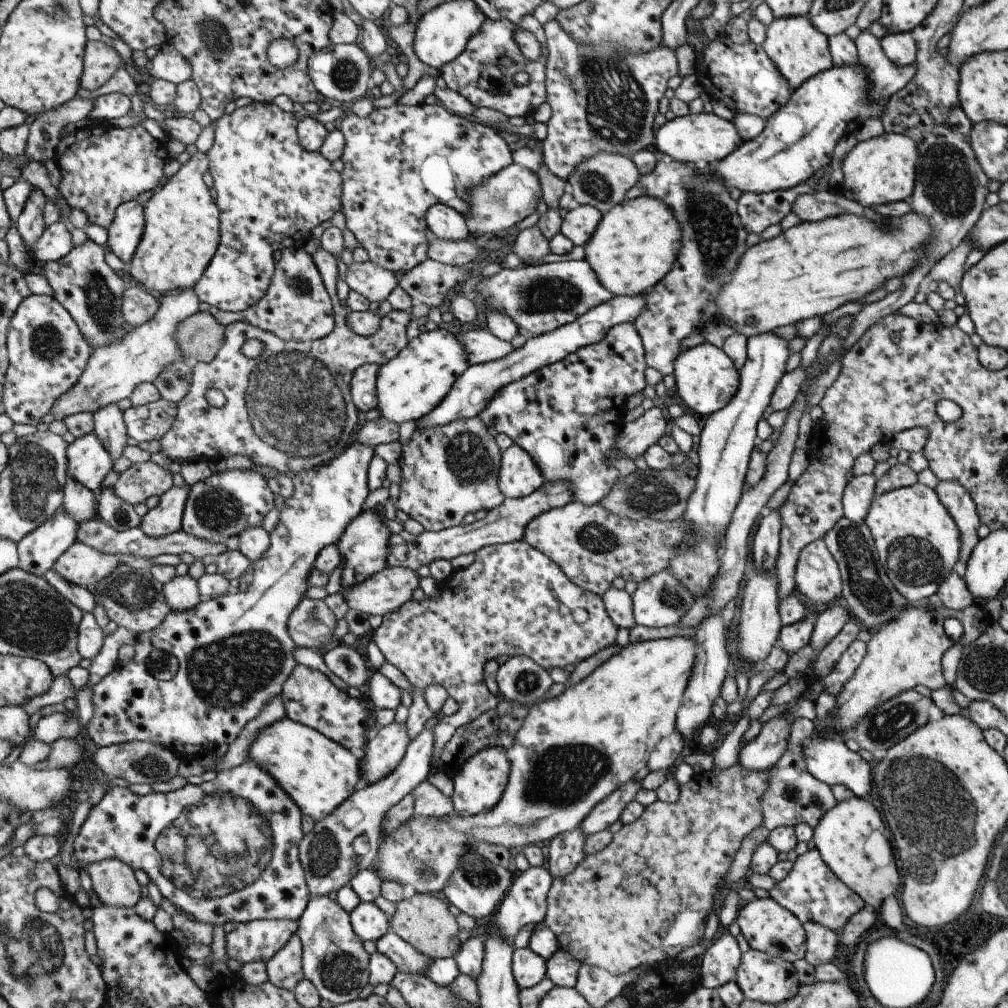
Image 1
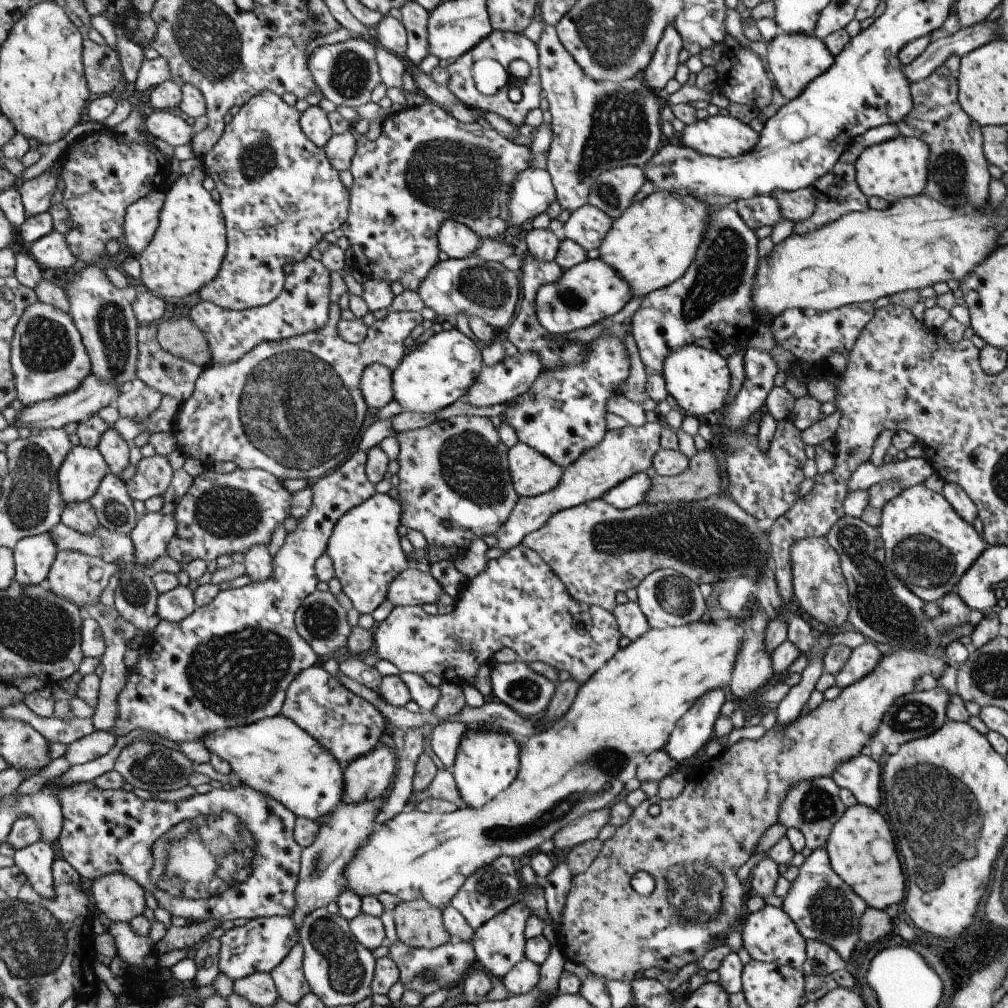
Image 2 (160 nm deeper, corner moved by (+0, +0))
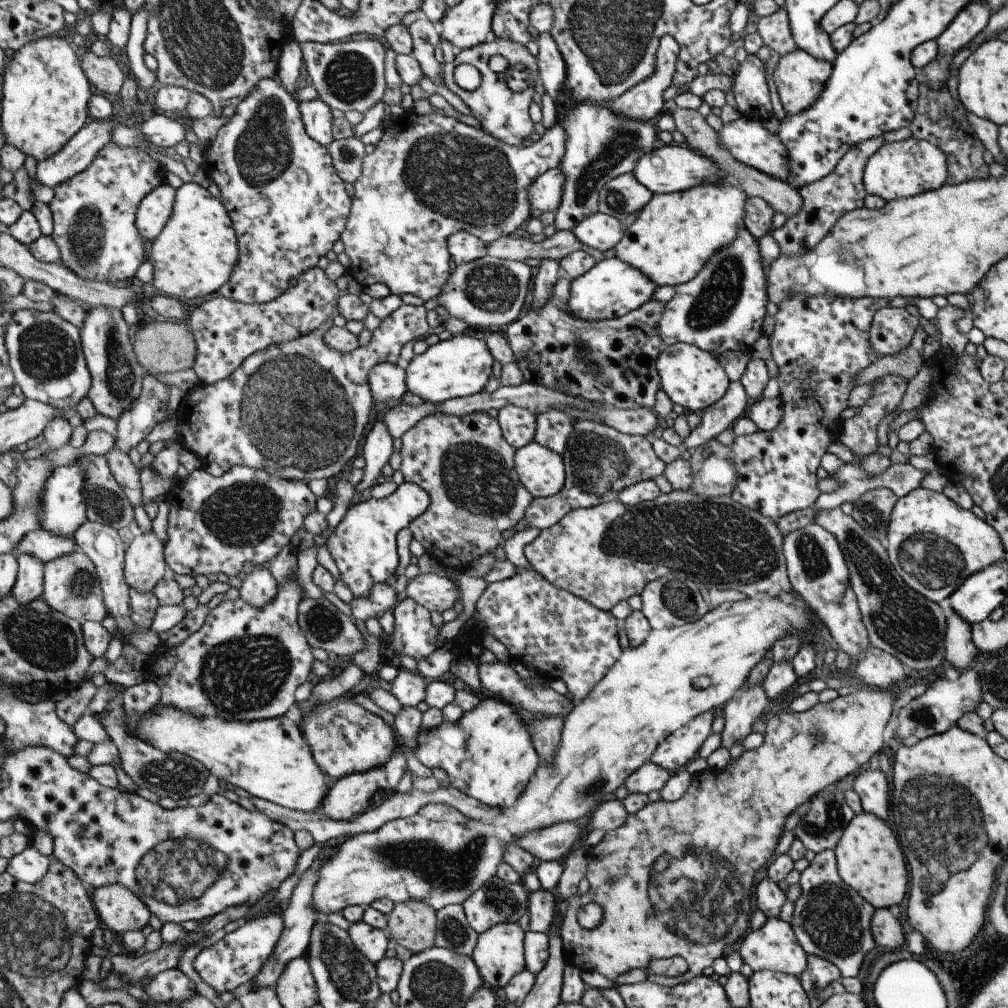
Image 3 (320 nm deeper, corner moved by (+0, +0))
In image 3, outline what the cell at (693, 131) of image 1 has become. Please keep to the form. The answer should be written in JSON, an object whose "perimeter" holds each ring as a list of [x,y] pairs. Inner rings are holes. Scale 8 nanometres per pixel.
{"perimeter":[[[740,116],[737,120],[729,124],[722,124],[717,132],[720,143],[731,153],[733,158],[739,162],[764,172],[772,179],[787,181],[790,176],[788,167],[787,151],[777,135],[769,133],[759,121],[746,119]]]}

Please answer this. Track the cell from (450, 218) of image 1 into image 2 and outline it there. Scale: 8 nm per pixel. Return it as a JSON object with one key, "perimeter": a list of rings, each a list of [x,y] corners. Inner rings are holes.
{"perimeter":[[[447,220],[439,229],[438,239],[442,250],[451,259],[466,259],[482,245],[479,235],[459,220]]]}

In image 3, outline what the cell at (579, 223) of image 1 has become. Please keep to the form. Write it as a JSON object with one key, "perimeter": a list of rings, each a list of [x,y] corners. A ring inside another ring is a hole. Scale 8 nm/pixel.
{"perimeter":[[[599,211],[583,219],[571,232],[579,242],[601,252],[614,248],[622,235],[618,220]]]}

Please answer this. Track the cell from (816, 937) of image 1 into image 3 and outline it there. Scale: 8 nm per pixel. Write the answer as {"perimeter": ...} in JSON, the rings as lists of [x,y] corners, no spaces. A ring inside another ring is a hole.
{"perimeter":[[[806,955],[806,967],[797,977],[808,998],[817,998],[819,992],[833,980],[840,978],[839,971],[822,958]]]}

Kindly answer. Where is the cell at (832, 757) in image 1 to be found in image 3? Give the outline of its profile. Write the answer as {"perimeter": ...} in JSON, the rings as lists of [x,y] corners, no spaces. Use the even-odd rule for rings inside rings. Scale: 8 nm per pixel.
{"perimeter":[[[864,768],[862,773],[854,778],[852,789],[860,798],[863,812],[874,814],[882,821],[887,818],[889,786],[879,768]]]}

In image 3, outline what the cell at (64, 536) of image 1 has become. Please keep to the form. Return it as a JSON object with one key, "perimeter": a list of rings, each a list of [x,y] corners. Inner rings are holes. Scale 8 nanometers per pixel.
{"perimeter":[[[28,554],[19,555],[18,559],[20,571],[12,594],[22,605],[28,605],[43,596],[45,563]]]}

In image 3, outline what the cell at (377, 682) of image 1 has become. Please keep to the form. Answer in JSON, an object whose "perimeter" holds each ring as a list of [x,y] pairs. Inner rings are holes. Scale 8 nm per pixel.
{"perimeter":[[[400,670],[392,681],[391,692],[399,698],[404,707],[415,707],[426,700],[429,679],[417,671]]]}

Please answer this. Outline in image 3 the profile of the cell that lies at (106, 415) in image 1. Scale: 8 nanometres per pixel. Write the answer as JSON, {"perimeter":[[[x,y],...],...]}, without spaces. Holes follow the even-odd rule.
{"perimeter":[[[117,448],[109,452],[106,457],[108,458],[113,476],[115,476],[116,481],[129,497],[131,504],[135,508],[142,506],[144,504],[143,486],[141,486],[138,467],[131,462],[131,458],[129,458],[127,453]]]}

